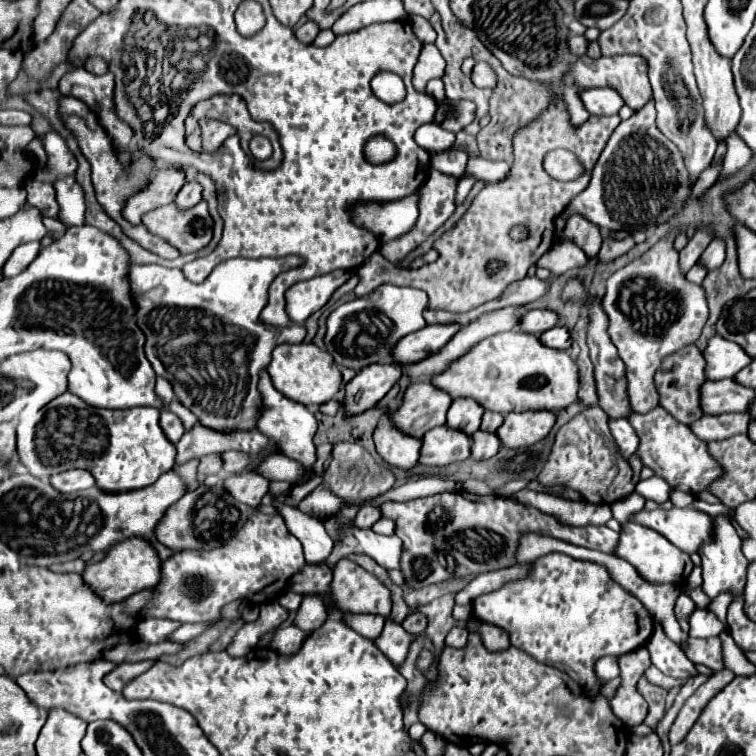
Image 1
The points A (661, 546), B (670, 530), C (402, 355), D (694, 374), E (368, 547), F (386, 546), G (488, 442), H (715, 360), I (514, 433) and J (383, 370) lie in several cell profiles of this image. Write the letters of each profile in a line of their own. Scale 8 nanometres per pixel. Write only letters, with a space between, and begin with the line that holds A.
A
B
C
D
E F
G
H
I
J

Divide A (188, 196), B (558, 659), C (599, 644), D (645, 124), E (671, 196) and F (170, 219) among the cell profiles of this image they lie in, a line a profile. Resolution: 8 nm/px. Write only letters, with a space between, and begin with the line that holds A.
A
B C
D E
F

